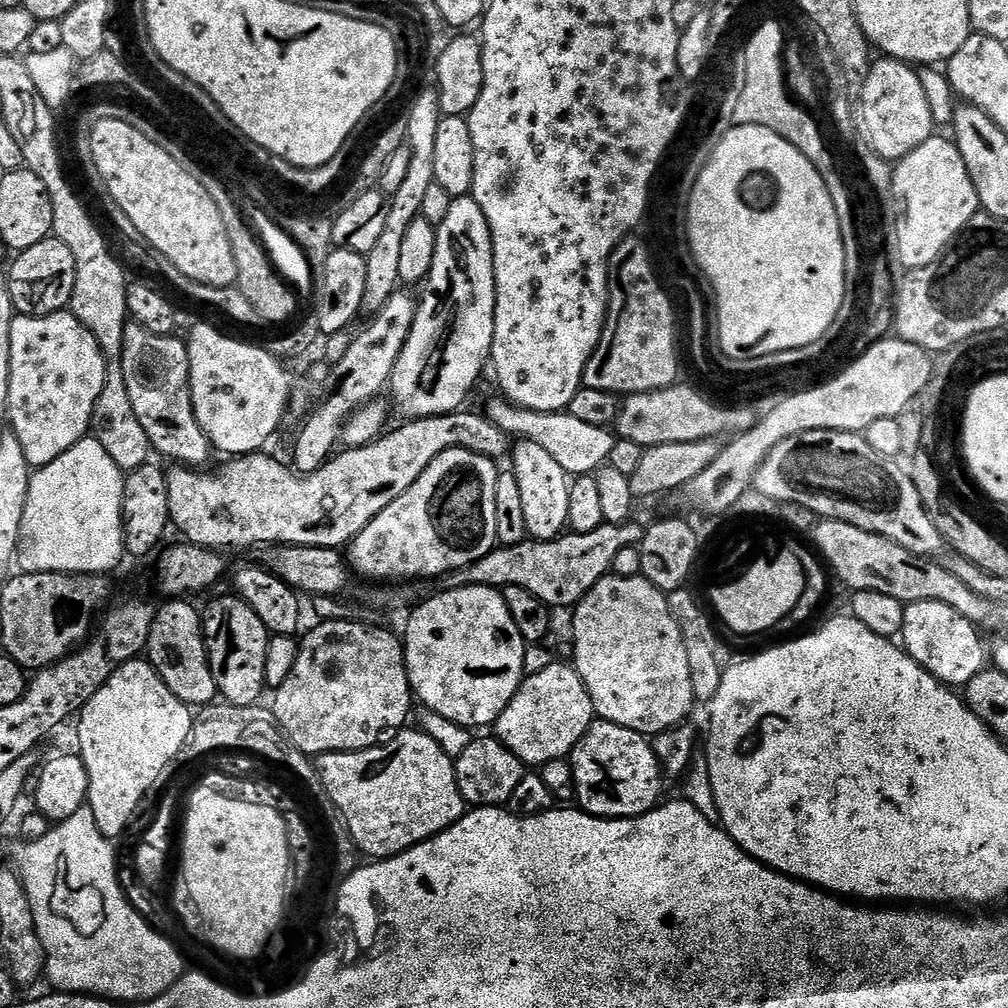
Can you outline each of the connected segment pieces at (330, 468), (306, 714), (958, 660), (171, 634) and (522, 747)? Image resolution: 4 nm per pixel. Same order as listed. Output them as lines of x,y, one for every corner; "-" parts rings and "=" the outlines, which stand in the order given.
468,411
404,420
393,432
385,431
366,446
345,447
337,451
317,472
307,474
293,470
285,461
284,465
282,461
267,456
264,450
229,459
224,462
228,464
222,465
217,472
187,466
169,467
166,494
170,497
171,527
175,531
177,528
187,543
209,550
252,548
255,544
343,549
351,544
354,537
362,534
362,530
366,530
366,526
370,526
370,522
374,522
374,518
378,518
378,514
382,514
382,510
386,510
394,498
402,498
402,494
406,494
406,490
410,490
410,486
422,478
422,470
426,470
426,466
430,466
438,454
461,448
497,462
509,455
509,436
498,430
498,426
494,426
485,415
478,416
=
354,620
317,623
317,628
305,640
299,641
294,670
290,670
290,678
275,689
273,696
276,697
270,701
272,713
288,741
309,758
321,756
323,752
361,752
375,748
389,734
395,734
407,725
404,723
408,720
408,711
414,705
401,637
384,628
355,624
=
926,600
905,603
900,636
902,647
908,656
914,658
914,662
918,662
918,666
925,668
934,678
938,678
941,684
949,685
953,689
963,689
964,685
970,682
970,678
974,678
974,674
983,672
986,667
986,644
984,648
983,642
980,641
982,639
980,629
972,625
966,618
962,618
958,610
945,606
943,602
=
172,598
168,604
156,608
156,617
150,626
146,659
170,686
170,694
193,710
207,708
217,699
214,674
208,661
208,647
204,645
204,621
201,609
184,598
=
553,662
546,670
521,680
514,698
510,698
506,710
496,719
494,736
525,766
539,766
571,757
593,719
592,699
575,667

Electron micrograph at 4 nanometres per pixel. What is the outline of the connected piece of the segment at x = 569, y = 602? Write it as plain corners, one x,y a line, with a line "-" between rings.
627,522
605,523
598,526
598,530
590,530
590,534
569,531
554,540
526,538
521,544
505,544
493,548
490,554
486,554
486,558
478,558
478,562
448,573
443,577
442,584
445,589
469,588
472,584
497,590
506,586
522,586
522,590
530,590
534,598
553,610
571,609
580,603
592,587
612,572
612,563
614,558
618,558
618,553
637,547
644,533
643,527

